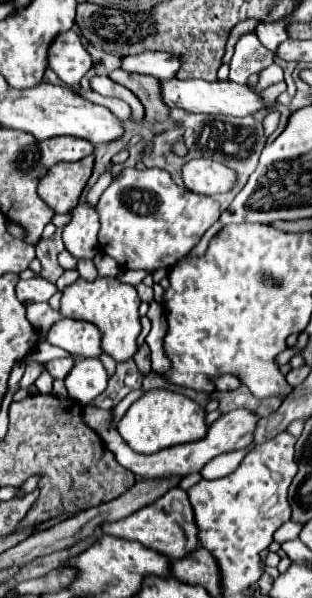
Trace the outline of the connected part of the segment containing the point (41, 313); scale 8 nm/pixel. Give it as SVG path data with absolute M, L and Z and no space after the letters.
M29 304L27 306L27 318L35 328L39 328L41 332L47 332L63 316L59 312L55 312L55 310L51 310L49 304L41 304L41 306L39 304Z

